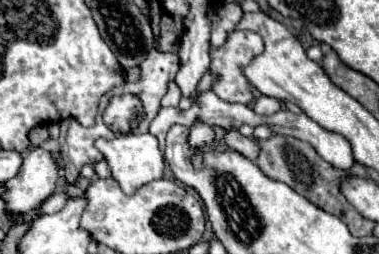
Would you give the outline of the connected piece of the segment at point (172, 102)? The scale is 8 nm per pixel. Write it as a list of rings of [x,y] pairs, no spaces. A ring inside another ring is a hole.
[[[171,83],[167,95],[165,95],[163,101],[161,101],[161,105],[163,105],[163,107],[177,107],[177,105],[179,105],[179,99],[181,99],[181,91],[179,91],[179,87],[177,87],[175,83]]]

